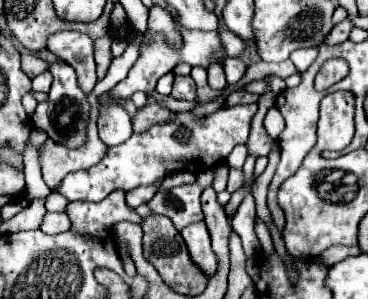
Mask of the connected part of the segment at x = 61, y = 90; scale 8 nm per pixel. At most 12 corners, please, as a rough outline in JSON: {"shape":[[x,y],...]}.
{"shape":[[57,60],[33,126],[69,148],[85,142],[87,94]]}

